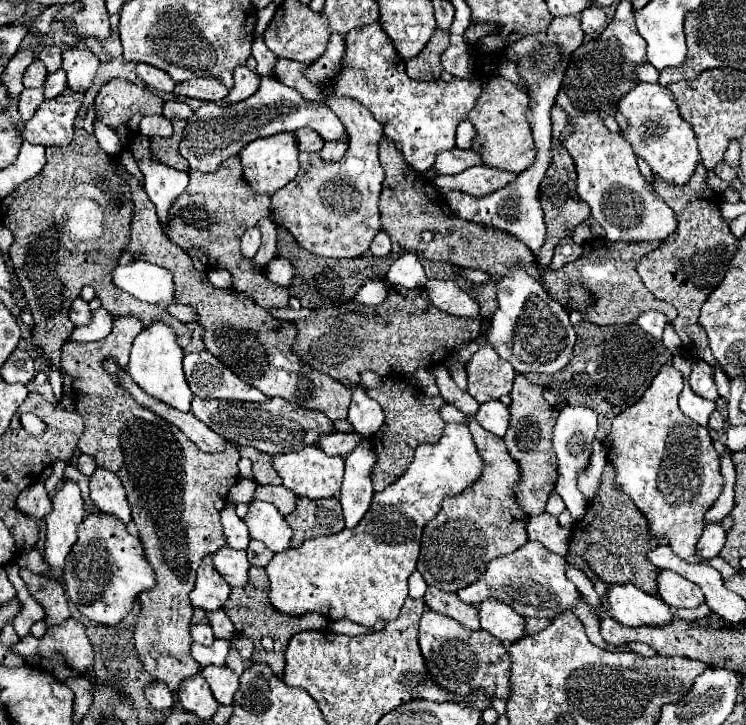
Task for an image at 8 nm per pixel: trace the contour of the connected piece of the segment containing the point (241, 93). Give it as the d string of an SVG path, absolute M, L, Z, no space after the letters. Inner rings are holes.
M247 66L237 68L233 78L235 78L235 86L227 94L229 104L237 104L237 102L253 96L259 88L259 76L255 72L251 72Z

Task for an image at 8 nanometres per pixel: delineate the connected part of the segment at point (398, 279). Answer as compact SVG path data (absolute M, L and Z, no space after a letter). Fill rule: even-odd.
M407 252L401 254L389 268L387 272L387 282L389 284L399 284L403 288L423 288L427 284L425 270L417 258L417 254Z

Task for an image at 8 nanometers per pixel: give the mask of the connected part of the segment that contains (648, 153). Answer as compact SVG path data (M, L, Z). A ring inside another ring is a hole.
M637 84L637 88L633 88L619 100L617 110L629 120L629 130L623 136L633 146L633 152L645 158L651 170L663 180L685 184L699 164L701 156L697 150L695 132L691 124L681 118L669 88L661 88L659 84Z

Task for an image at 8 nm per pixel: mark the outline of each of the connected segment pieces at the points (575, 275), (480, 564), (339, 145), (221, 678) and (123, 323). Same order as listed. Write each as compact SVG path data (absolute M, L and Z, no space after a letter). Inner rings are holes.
M591 238L583 244L583 254L563 266L561 270L545 270L543 272L543 284L549 292L549 296L553 296L553 300L557 300L567 312L581 312L583 320L599 324L599 326L607 326L607 324L631 324L637 320L639 314L647 312L647 310L659 310L667 316L669 322L673 322L677 318L677 310L667 304L657 300L641 282L635 266L641 260L641 256L645 256L647 252L655 250L661 242L609 242L605 238ZM569 286L581 286L585 288L593 302L589 306L583 306L575 300L569 298L567 288Z
M443 366L435 368L435 376L439 392L445 398L445 402L453 404L457 410L469 416L469 430L483 458L481 476L465 492L461 492L461 496L451 496L443 500L441 512L433 520L429 520L429 524L425 524L421 538L417 570L423 574L423 580L429 586L437 586L447 592L457 592L467 584L473 584L493 558L511 554L513 550L527 542L525 524L529 516L517 506L517 500L511 490L519 478L517 462L513 462L501 438L483 430L477 424L477 420L473 420L479 408L477 400L473 400L469 392L459 390L451 374Z
M345 138L345 140L331 140L331 142L325 142L325 146L323 146L323 150L319 152L319 156L321 156L323 160L327 160L327 162L341 160L343 154L345 154L345 150L347 150L347 146L349 146L347 138Z
M205 666L201 670L201 676L211 686L211 692L219 704L231 704L233 702L233 694L239 688L239 678L231 668L227 668L227 666L221 666L221 668L219 666Z
M133 316L117 318L113 322L113 330L107 338L99 342L89 344L77 344L77 342L65 342L61 350L61 370L73 376L73 396L77 412L81 414L85 422L85 432L79 440L79 450L83 454L89 454L95 458L97 468L105 468L121 478L127 502L131 508L133 522L137 524L139 538L145 546L145 556L149 564L155 570L157 584L139 596L141 612L137 614L137 620L133 624L133 642L137 656L143 664L143 670L151 674L153 682L163 682L169 686L169 690L175 694L179 684L187 678L193 678L199 674L199 664L191 658L191 616L193 606L189 602L189 592L195 584L195 572L203 560L205 554L217 552L223 548L225 534L219 520L219 512L225 508L225 500L229 489L238 481L239 474L237 464L239 452L229 444L227 452L221 454L205 454L201 452L185 434L181 434L175 426L165 422L161 416L153 414L151 410L143 408L127 390L123 390L117 376L111 376L105 372L103 362L113 358L119 368L127 366L131 342L135 336L143 330L141 320L135 320Z

